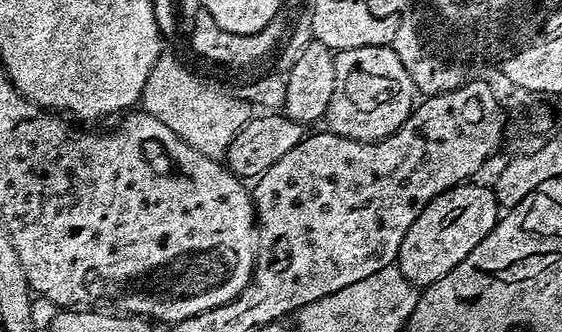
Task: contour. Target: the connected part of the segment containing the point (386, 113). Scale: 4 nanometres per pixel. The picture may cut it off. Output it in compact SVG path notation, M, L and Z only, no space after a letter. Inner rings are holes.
M378 44L336 51L335 69L337 82L333 82L333 98L325 117L330 131L350 140L373 142L403 125L417 93L405 66L401 66L401 58L397 58L390 46Z

